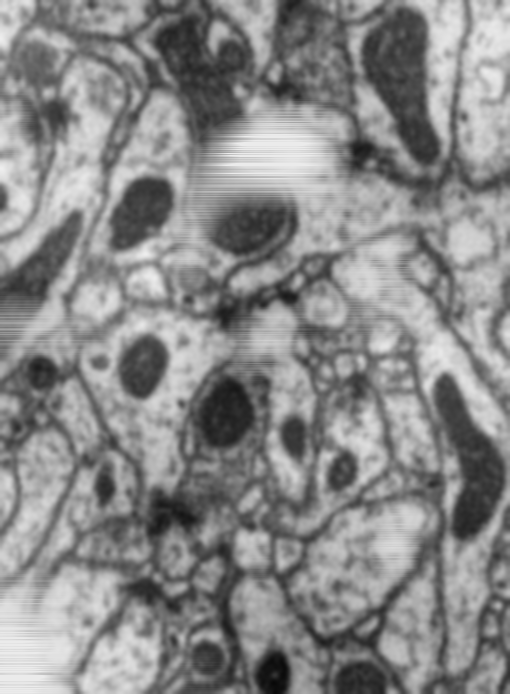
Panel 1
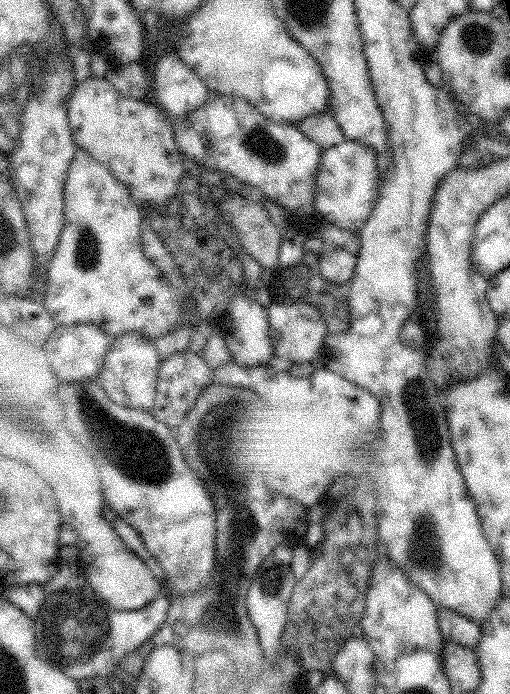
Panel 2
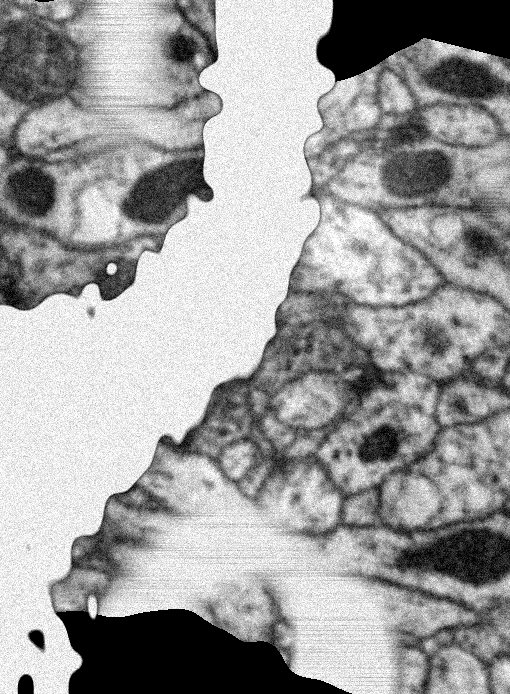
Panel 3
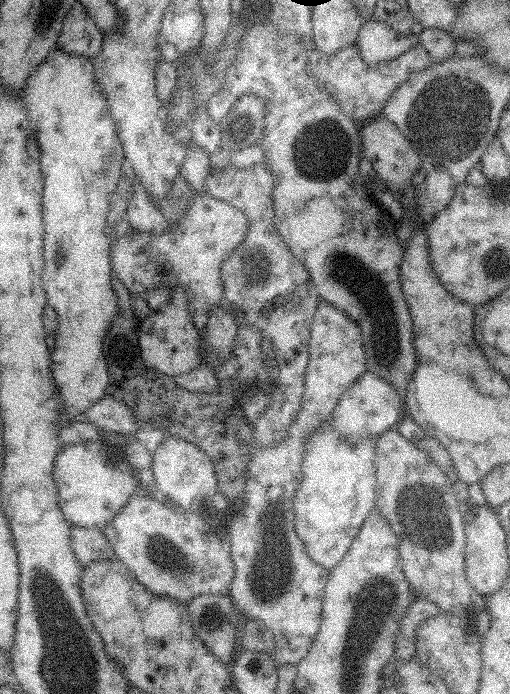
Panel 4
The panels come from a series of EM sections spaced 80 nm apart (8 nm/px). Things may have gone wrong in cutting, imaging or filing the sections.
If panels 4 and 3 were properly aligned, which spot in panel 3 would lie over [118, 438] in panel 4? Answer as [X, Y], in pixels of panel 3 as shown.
[267, 454]

